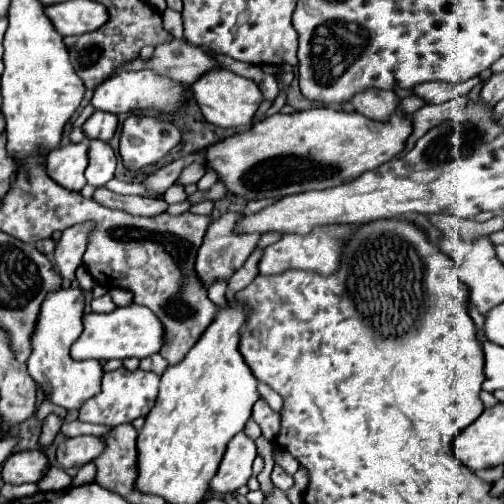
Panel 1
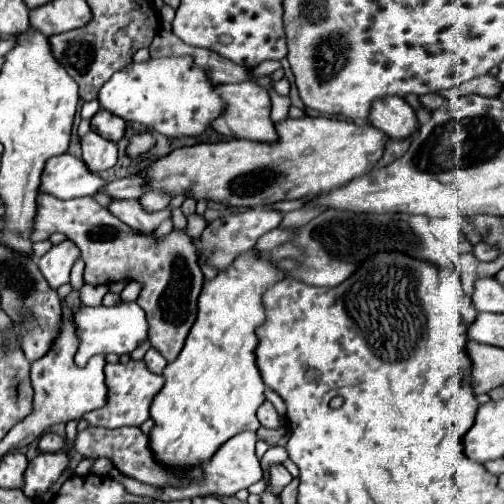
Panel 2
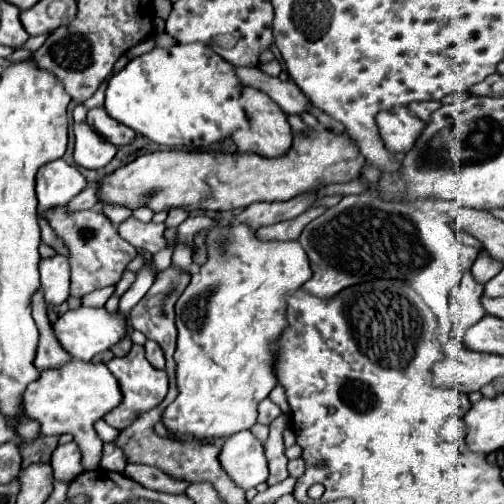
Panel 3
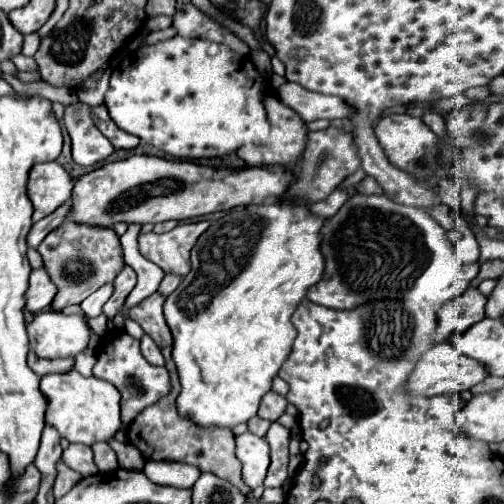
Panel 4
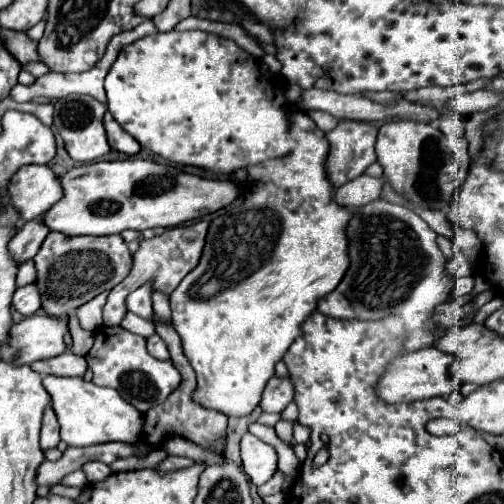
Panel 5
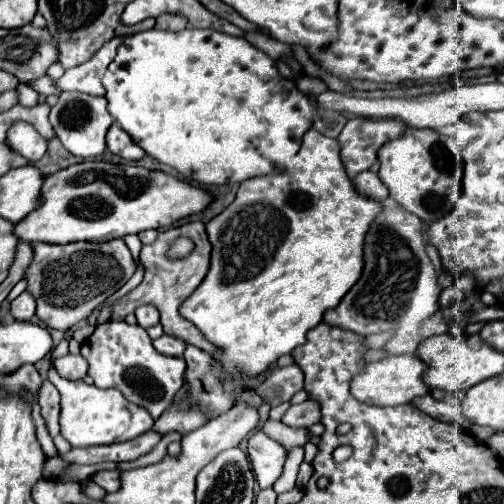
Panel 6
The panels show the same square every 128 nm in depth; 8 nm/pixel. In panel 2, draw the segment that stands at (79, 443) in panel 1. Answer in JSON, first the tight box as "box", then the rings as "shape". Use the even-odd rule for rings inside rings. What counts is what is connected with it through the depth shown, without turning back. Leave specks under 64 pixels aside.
{"box":[24,454,66,500],"shape":[[[38,454],[34,460],[30,460],[24,472],[24,496],[30,500],[42,500],[66,466],[66,454]]]}

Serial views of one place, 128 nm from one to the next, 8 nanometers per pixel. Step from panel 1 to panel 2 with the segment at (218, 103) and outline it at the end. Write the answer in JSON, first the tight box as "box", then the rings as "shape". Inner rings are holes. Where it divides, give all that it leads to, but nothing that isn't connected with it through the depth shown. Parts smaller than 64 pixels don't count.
{"box":[212,60,282,144],"shape":[[[274,60],[263,61],[252,70],[252,75],[254,76],[270,75],[274,71],[280,69],[281,67],[282,66],[279,61]],[[240,82],[240,84],[226,84],[226,86],[216,86],[216,92],[226,100],[228,110],[220,120],[212,124],[212,128],[228,138],[244,138],[244,140],[254,140],[254,142],[266,142],[274,144],[278,140],[274,122],[270,120],[270,96],[264,92],[258,84],[252,82]]]}

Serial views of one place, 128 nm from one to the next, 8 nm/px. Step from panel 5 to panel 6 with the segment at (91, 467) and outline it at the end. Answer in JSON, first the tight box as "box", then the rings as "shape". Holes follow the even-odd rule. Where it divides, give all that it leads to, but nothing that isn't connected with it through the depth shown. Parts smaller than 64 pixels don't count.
{"box":[92,470,120,492],"shape":[[[100,470],[92,478],[98,486],[102,486],[106,492],[118,492],[120,490],[120,472],[118,470]]]}

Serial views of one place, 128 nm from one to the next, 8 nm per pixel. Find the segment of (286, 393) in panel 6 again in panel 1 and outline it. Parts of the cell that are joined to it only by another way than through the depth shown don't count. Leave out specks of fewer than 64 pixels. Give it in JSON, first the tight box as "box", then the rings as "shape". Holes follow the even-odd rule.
{"box":[252,398,280,440],"shape":[[[262,398],[254,404],[252,420],[258,422],[258,426],[262,428],[264,438],[268,438],[268,440],[274,440],[276,434],[280,432],[280,414],[274,412]]]}

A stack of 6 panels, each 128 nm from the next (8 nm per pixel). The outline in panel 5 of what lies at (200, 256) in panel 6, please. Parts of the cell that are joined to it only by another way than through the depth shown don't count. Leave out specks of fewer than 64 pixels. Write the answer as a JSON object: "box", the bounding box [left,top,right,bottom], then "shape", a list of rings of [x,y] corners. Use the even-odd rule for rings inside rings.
{"box":[104,220,208,326],"shape":[[[200,220],[200,222],[188,224],[188,226],[168,228],[164,234],[160,234],[152,240],[142,240],[138,252],[134,254],[132,274],[128,274],[124,278],[124,282],[120,282],[108,294],[108,302],[104,306],[104,324],[106,326],[118,326],[128,312],[128,308],[126,308],[128,294],[134,292],[136,288],[144,286],[144,284],[152,284],[154,292],[162,292],[162,294],[170,296],[178,288],[178,284],[184,280],[184,276],[190,274],[198,266],[202,250],[204,250],[206,232],[208,232],[208,220]]]}

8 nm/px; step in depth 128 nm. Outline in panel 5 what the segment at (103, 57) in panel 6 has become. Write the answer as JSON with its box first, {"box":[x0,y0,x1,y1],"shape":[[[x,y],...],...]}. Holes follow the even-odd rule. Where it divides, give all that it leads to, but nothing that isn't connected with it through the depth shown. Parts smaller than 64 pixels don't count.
{"box":[10,20,158,102],"shape":[[[146,20],[146,22],[142,22],[136,30],[128,30],[128,32],[120,32],[120,34],[116,34],[112,40],[110,40],[110,44],[108,44],[108,48],[106,48],[106,56],[94,66],[94,68],[90,68],[90,70],[86,70],[86,72],[78,72],[78,74],[56,74],[56,72],[50,72],[50,74],[46,74],[46,76],[40,76],[38,80],[36,80],[36,84],[32,84],[32,86],[22,86],[22,84],[16,84],[12,90],[10,90],[10,98],[12,100],[16,100],[16,102],[28,102],[28,100],[32,100],[34,96],[46,96],[46,98],[64,98],[64,96],[68,96],[68,94],[88,94],[88,96],[92,96],[92,98],[96,98],[96,100],[100,100],[100,102],[106,102],[106,94],[104,94],[104,76],[108,74],[108,68],[112,66],[112,62],[116,60],[116,56],[118,56],[118,52],[122,50],[122,46],[126,46],[126,44],[130,44],[130,42],[134,42],[134,40],[138,40],[140,36],[146,36],[146,34],[156,34],[158,30],[156,30],[156,26],[154,26],[154,22],[152,20]]]}

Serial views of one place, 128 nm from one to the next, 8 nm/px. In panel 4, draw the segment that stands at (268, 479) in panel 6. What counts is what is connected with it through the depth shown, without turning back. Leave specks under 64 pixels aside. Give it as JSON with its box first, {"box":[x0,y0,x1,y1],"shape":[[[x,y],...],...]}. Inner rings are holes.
{"box":[236,432,270,488],"shape":[[[252,432],[240,434],[236,438],[236,456],[242,462],[242,478],[250,488],[262,486],[268,466],[270,466],[270,446],[266,438]]]}

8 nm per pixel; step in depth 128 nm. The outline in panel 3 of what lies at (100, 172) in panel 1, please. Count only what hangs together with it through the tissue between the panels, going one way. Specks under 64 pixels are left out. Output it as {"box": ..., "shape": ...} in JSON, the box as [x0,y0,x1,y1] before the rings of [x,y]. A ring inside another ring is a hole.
{"box":[74,122,116,168],"shape":[[[74,122],[76,150],[74,162],[82,168],[104,168],[116,154],[116,146],[110,144],[102,134],[98,134],[86,122]]]}

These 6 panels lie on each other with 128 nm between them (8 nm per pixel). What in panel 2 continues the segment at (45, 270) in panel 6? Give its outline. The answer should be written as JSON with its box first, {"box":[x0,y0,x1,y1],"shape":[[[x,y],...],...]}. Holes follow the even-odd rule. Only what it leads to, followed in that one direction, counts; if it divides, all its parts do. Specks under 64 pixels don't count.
{"box":[30,194,204,360],"shape":[[[38,194],[38,216],[30,239],[38,242],[49,238],[53,232],[62,232],[72,240],[86,262],[84,284],[112,284],[122,278],[138,280],[144,284],[144,312],[148,318],[148,340],[166,358],[176,360],[180,354],[192,318],[196,316],[196,296],[202,288],[204,274],[198,266],[196,244],[184,230],[172,230],[164,240],[154,242],[152,236],[140,236],[116,220],[92,196],[78,200],[56,200],[54,196]]]}

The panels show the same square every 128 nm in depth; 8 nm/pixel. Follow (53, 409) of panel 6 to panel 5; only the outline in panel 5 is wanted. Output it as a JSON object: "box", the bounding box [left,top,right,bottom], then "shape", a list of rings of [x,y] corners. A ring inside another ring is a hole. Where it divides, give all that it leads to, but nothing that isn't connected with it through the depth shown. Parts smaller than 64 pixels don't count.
{"box":[40,404,60,450],"shape":[[[48,404],[44,408],[44,418],[42,418],[42,438],[40,438],[40,446],[44,450],[48,448],[56,448],[56,444],[60,442],[58,436],[58,422],[56,422],[56,414],[52,410],[52,406]]]}

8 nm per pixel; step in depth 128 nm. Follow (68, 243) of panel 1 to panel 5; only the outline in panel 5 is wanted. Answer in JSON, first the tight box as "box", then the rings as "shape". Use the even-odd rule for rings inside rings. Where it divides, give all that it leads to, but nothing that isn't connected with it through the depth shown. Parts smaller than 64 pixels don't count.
{"box":[12,284,40,316],"shape":[[[28,284],[24,288],[18,288],[12,298],[12,306],[22,314],[22,316],[32,316],[40,310],[40,294],[34,284]]]}

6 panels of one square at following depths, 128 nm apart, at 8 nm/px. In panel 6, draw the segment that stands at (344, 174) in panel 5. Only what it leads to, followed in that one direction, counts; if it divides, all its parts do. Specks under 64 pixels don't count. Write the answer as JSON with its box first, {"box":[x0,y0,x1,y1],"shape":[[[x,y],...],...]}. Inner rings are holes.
{"box":[338,118,406,178],"shape":[[[350,118],[338,136],[342,148],[340,156],[344,160],[348,176],[356,178],[356,174],[368,170],[378,160],[378,150],[384,146],[384,142],[400,138],[404,130],[406,124],[396,118]]]}

